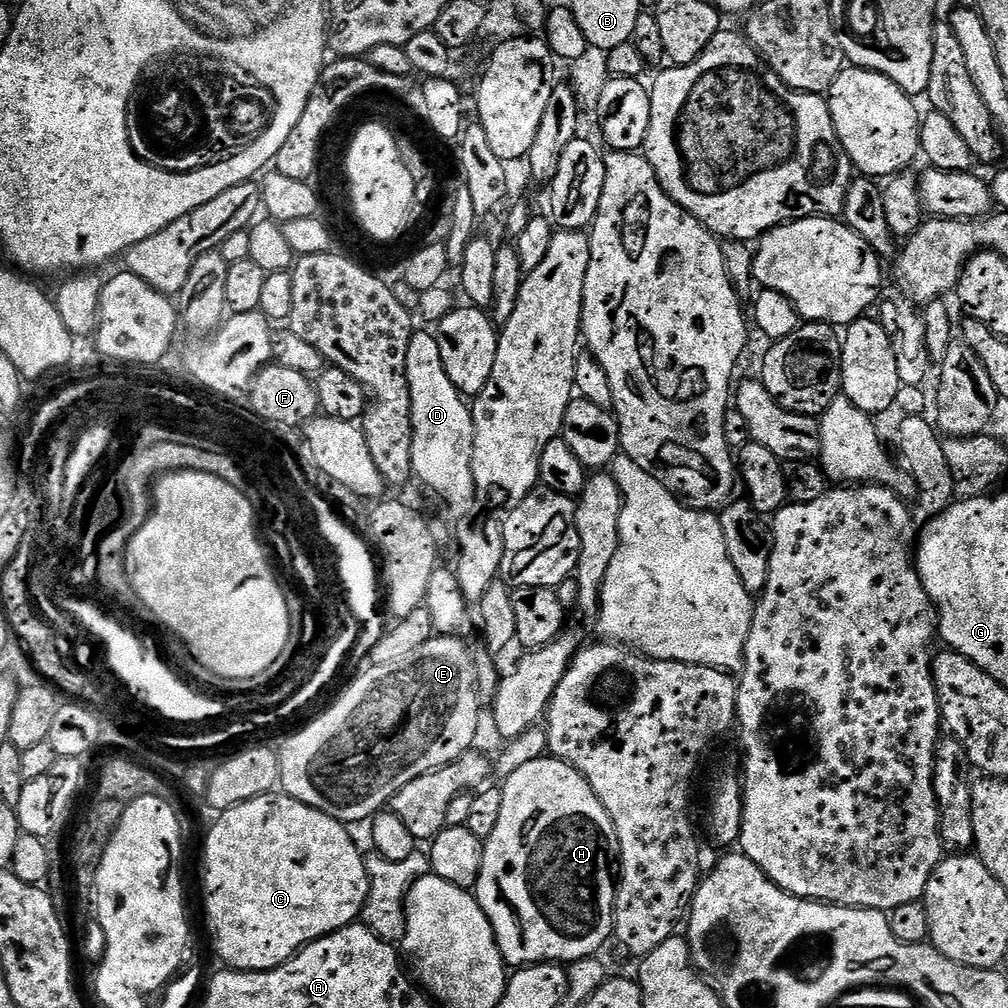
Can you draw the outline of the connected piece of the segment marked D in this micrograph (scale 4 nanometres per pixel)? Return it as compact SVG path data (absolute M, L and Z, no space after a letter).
M420 330L413 331L412 337L410 338L410 347L406 350L406 378L408 379L408 389L410 390L410 398L412 399L412 471L414 473L415 479L421 480L438 499L444 504L449 504L452 508L464 508L460 510L468 510L473 507L476 498L476 483L474 482L474 470L472 469L472 459L474 458L474 422L472 421L472 410L469 401L457 390L454 386L454 382L450 382L450 374L446 374L446 366L442 366L442 353L438 350L438 342L436 341L435 335L431 331L420 332Z

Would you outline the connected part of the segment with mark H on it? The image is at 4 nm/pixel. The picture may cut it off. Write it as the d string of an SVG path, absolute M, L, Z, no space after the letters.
M541 758L534 762L526 762L526 766L518 766L510 778L502 782L502 811L498 813L498 822L494 825L494 834L484 841L484 857L482 858L482 870L474 889L476 900L482 906L486 918L492 923L492 929L496 935L496 944L500 947L500 953L504 955L505 965L513 969L525 967L530 964L546 964L559 962L565 966L571 965L573 960L586 960L597 955L596 952L607 940L614 936L616 923L616 885L617 877L614 875L614 865L620 854L618 846L618 834L614 830L614 822L610 814L606 814L606 806L598 802L598 794L590 790L590 782L574 770L566 762L555 758Z

